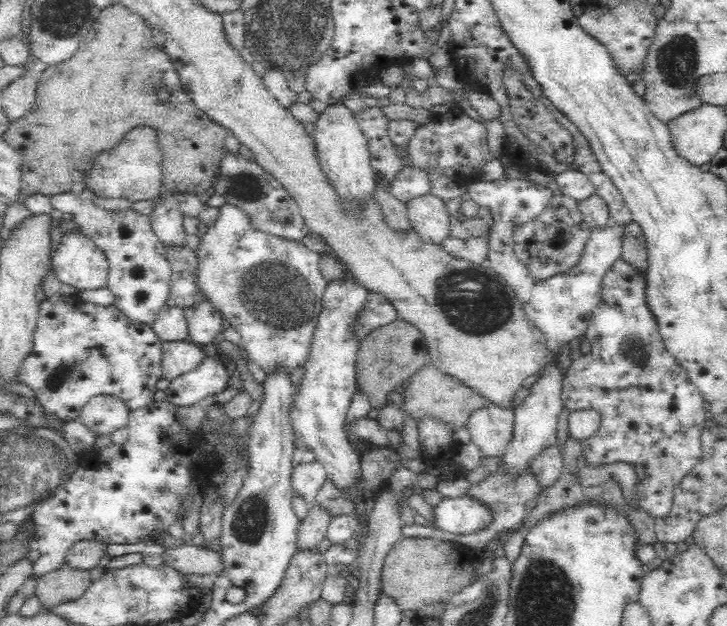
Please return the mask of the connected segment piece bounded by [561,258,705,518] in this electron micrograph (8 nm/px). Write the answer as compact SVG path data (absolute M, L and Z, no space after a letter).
M619 258L605 272L601 287L601 302L594 308L584 334L591 345L591 352L571 362L563 380L563 405L570 412L598 411L601 418L598 430L580 442L582 460L586 464L631 464L639 486L639 506L653 518L660 518L670 512L674 486L702 458L700 436L705 428L703 396L697 386L689 381L688 373L666 351L658 332L658 323L646 307L644 277Z

